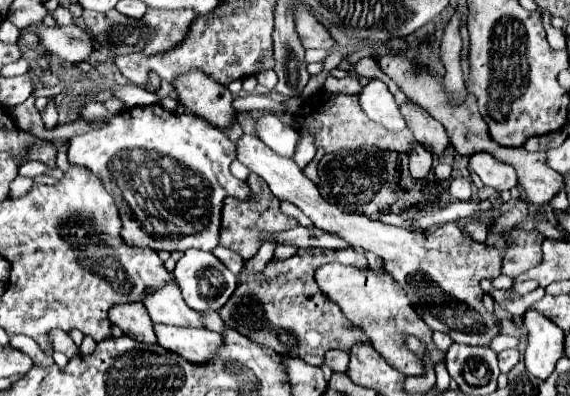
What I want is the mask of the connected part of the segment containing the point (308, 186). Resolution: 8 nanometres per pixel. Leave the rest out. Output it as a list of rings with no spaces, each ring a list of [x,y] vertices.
[[[243,135],[237,141],[237,159],[253,173],[263,177],[279,201],[291,201],[297,205],[315,227],[341,233],[341,239],[345,239],[349,245],[363,247],[379,255],[385,261],[391,277],[405,289],[415,311],[419,311],[421,319],[433,331],[449,333],[455,343],[479,347],[489,347],[491,339],[499,335],[501,321],[495,313],[487,313],[483,307],[483,289],[479,283],[481,279],[495,279],[501,275],[501,249],[487,247],[485,243],[479,243],[471,237],[463,237],[455,223],[445,223],[437,227],[435,233],[415,235],[357,213],[347,213],[327,203],[321,197],[317,185],[303,175],[293,159],[275,155],[255,135]]]

